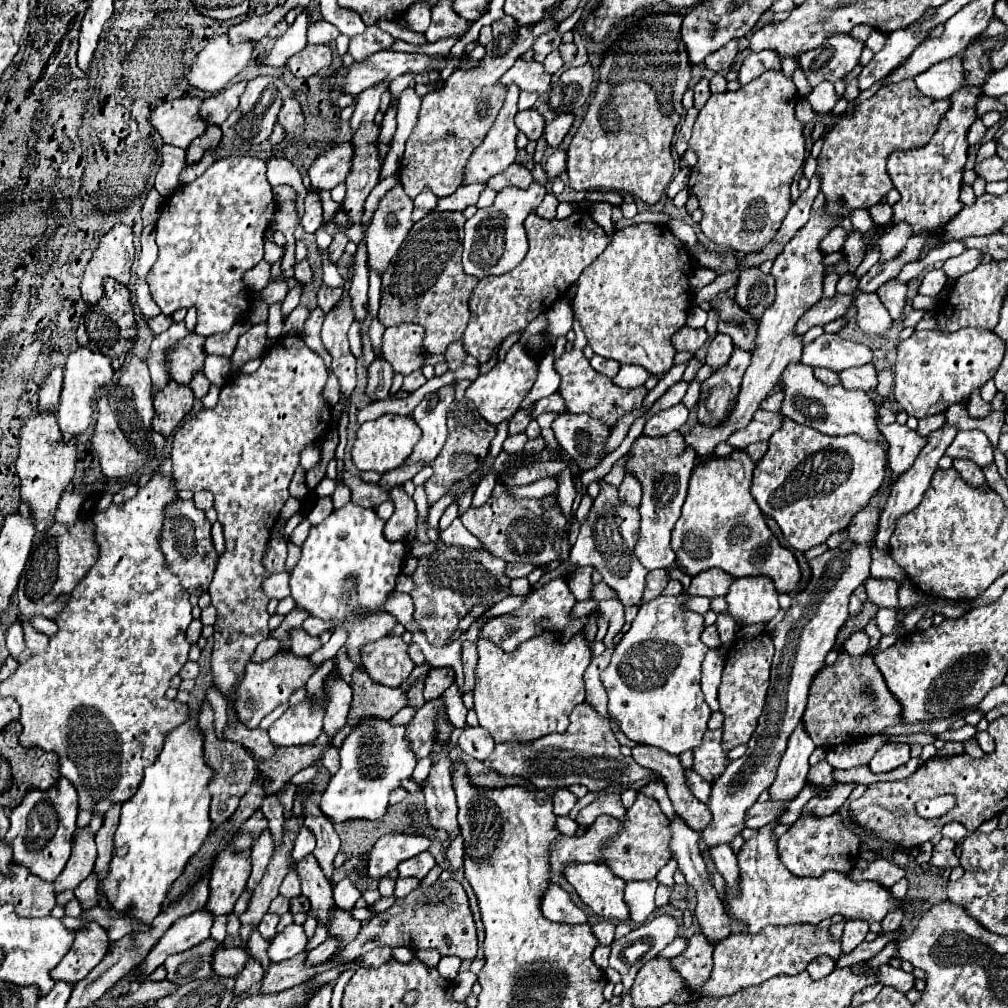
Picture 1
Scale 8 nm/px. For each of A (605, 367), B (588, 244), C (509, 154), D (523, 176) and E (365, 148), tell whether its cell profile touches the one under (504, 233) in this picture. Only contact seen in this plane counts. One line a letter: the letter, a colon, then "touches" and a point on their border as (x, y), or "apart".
A: apart
B: touches (521, 260)
C: apart
D: touches (515, 187)
E: apart

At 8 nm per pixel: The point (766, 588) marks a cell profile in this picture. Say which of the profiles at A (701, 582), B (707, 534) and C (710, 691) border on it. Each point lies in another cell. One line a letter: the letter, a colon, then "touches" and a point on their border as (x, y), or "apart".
A: touches (728, 588)
B: touches (760, 575)
C: apart

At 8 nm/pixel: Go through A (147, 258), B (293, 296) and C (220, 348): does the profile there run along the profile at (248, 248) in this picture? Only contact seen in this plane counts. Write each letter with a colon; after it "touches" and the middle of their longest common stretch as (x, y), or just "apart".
A: touches (157, 252)
B: apart
C: touches (227, 330)

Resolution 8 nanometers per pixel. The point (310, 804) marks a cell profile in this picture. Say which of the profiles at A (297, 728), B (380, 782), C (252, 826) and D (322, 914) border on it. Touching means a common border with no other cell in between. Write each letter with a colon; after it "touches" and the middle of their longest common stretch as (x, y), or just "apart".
A: apart
B: touches (324, 814)
C: apart
D: touches (320, 867)

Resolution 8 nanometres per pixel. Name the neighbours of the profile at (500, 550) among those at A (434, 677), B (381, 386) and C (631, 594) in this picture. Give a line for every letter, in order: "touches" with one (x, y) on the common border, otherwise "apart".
A: apart
B: apart
C: touches (569, 556)

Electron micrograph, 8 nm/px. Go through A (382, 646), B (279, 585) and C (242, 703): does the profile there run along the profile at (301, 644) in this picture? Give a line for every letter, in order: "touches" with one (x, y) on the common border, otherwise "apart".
A: apart
B: apart
C: touches (297, 656)

